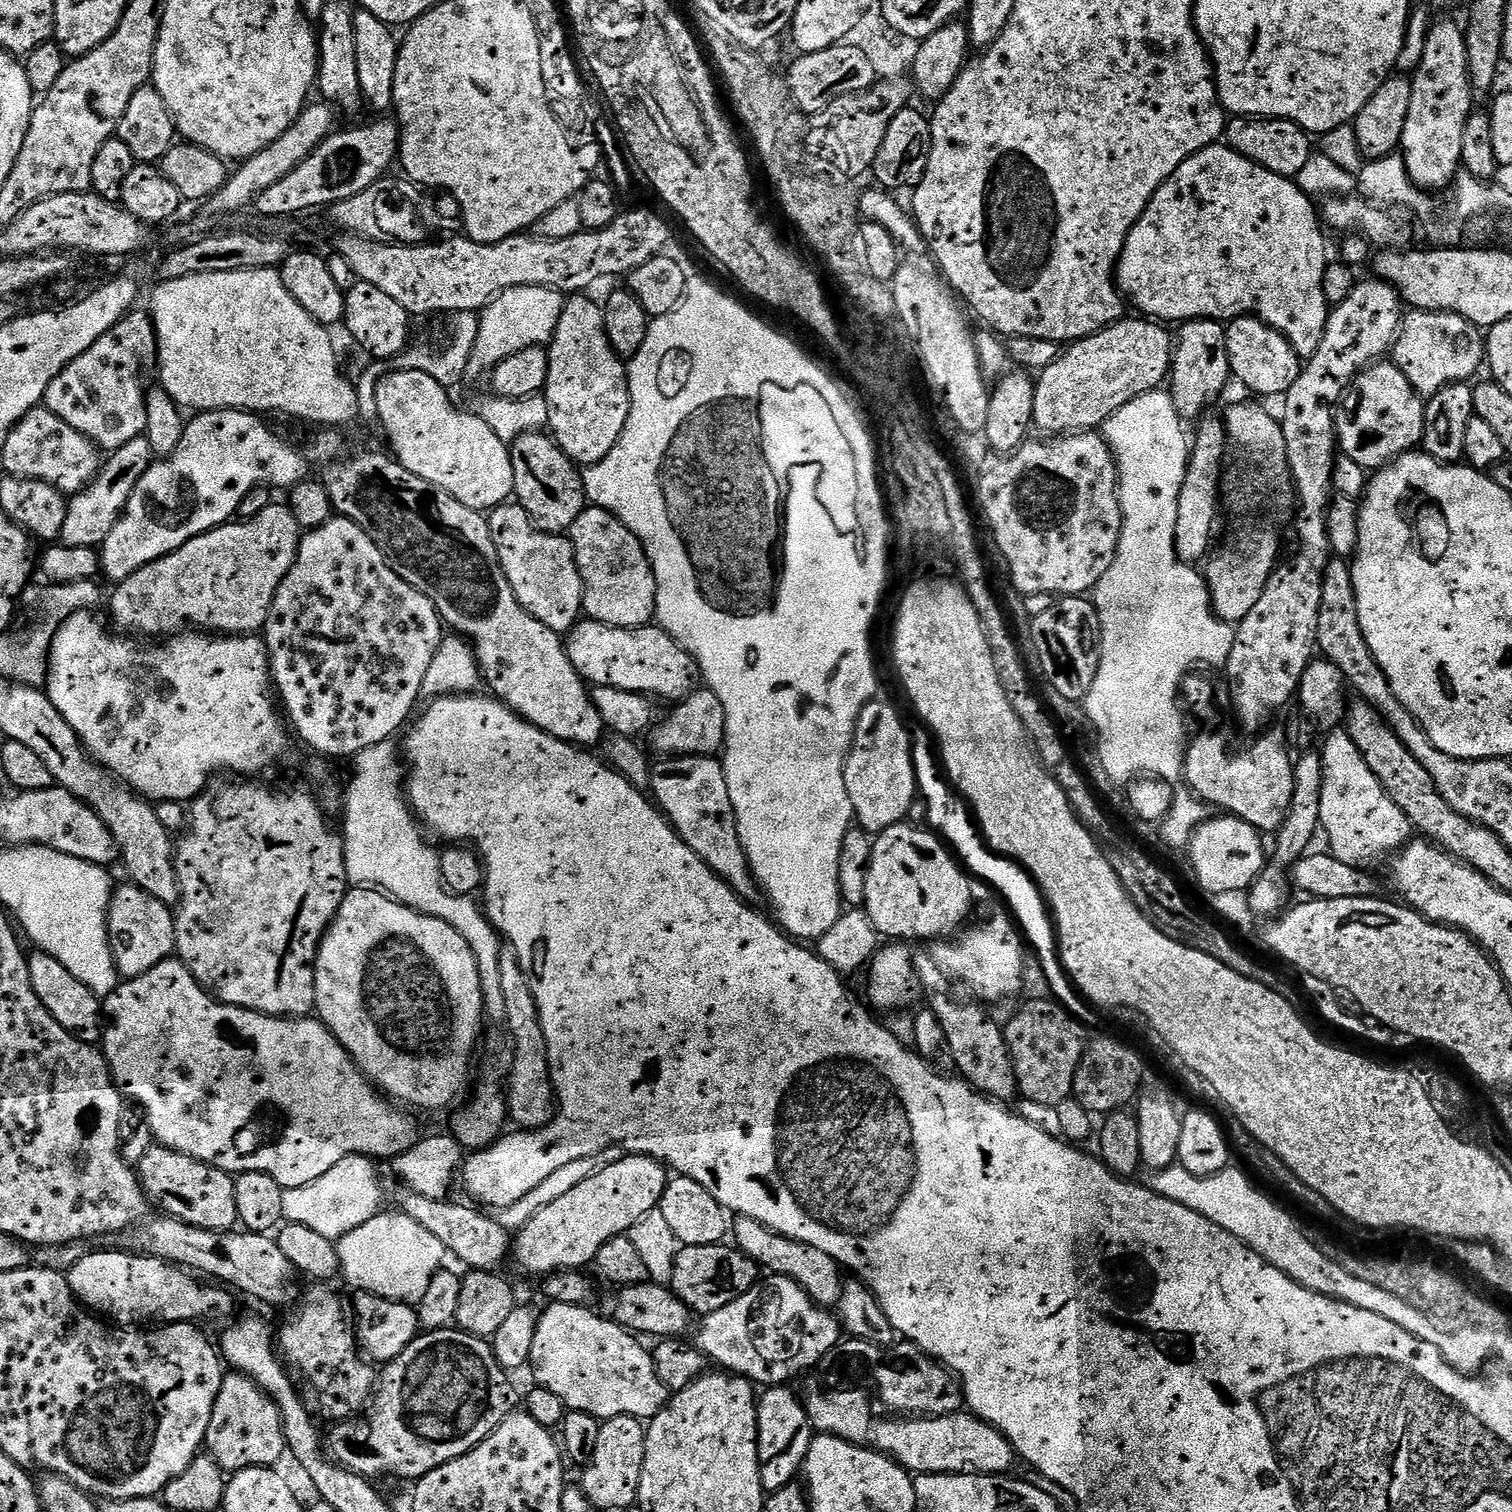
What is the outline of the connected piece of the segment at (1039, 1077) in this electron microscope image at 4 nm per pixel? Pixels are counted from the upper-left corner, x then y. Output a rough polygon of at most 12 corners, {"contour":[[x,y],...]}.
{"contour":[[1052,998],[1003,1025],[1019,1095],[1072,1096],[1083,1026]]}

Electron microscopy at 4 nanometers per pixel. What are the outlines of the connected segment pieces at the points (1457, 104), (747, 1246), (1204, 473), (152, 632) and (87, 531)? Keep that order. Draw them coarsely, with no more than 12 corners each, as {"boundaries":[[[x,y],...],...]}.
{"boundaries":[[[1431,25],[1399,151],[1417,189],[1462,165],[1474,110],[1464,28]],[[737,1215],[730,1236],[765,1273],[815,1304],[839,1305],[842,1269],[826,1250]],[[1221,417],[1197,423],[1174,526],[1196,564],[1212,540],[1228,452]],[[284,502],[115,585],[115,631],[259,633],[294,566]],[[143,435],[69,499],[59,543],[103,545],[154,463]]]}

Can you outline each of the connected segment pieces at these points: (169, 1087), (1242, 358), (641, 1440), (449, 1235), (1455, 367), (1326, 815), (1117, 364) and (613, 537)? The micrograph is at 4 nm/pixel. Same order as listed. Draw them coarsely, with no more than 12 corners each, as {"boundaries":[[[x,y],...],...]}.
{"boundaries":[[[178,958],[103,997],[155,1143],[306,1186],[422,1132],[323,1020]],[[1257,316],[1227,321],[1235,383],[1287,396],[1302,357]],[[603,1421],[580,1488],[596,1508],[637,1503],[645,1425]],[[409,1190],[399,1211],[465,1269],[496,1272],[514,1243],[495,1215]],[[1408,310],[1390,349],[1421,398],[1471,381],[1481,329]],[[1347,729],[1320,748],[1320,828],[1332,856],[1366,868],[1412,827]],[[1121,318],[1035,377],[1041,433],[1099,429],[1169,379],[1173,333]],[[588,506],[570,539],[583,615],[651,625],[656,579],[639,538]]]}

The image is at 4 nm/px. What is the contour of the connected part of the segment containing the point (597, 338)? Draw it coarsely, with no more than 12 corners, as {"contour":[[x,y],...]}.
{"contour":[[565,299],[548,354],[547,427],[577,466],[630,414],[604,310]]}

